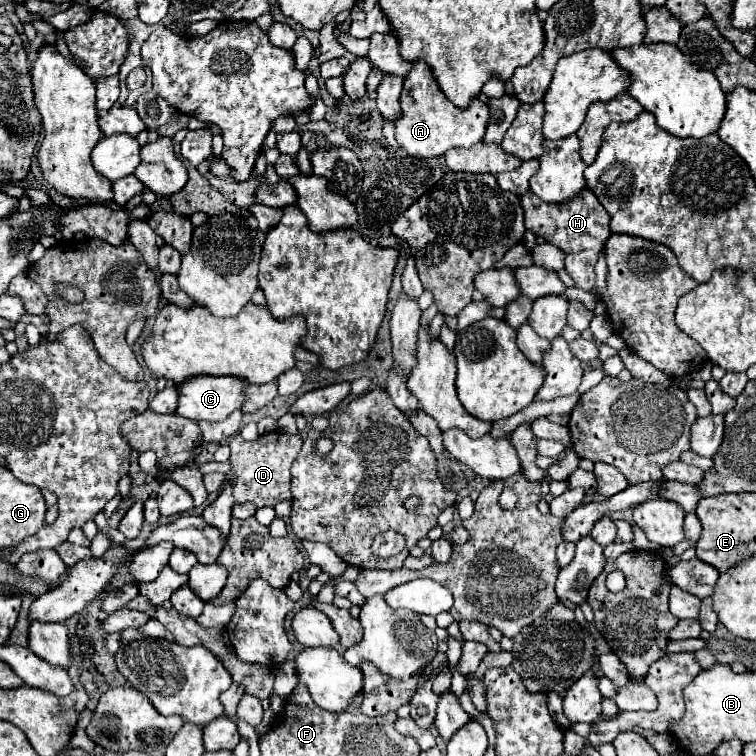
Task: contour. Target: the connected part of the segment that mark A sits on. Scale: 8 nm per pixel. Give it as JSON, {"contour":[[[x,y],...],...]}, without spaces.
{"contour":[[[416,61],[412,63],[412,71],[410,75],[404,79],[404,89],[402,89],[402,97],[400,97],[400,105],[402,105],[402,119],[396,121],[396,141],[398,145],[408,151],[410,155],[414,157],[420,157],[420,159],[432,159],[432,157],[440,157],[444,155],[448,149],[454,149],[454,147],[472,147],[476,143],[480,143],[484,139],[484,133],[486,133],[486,127],[490,123],[490,109],[486,103],[482,103],[480,99],[474,99],[470,103],[470,109],[462,111],[458,109],[456,105],[452,105],[446,95],[438,89],[428,65],[424,61]]]}

